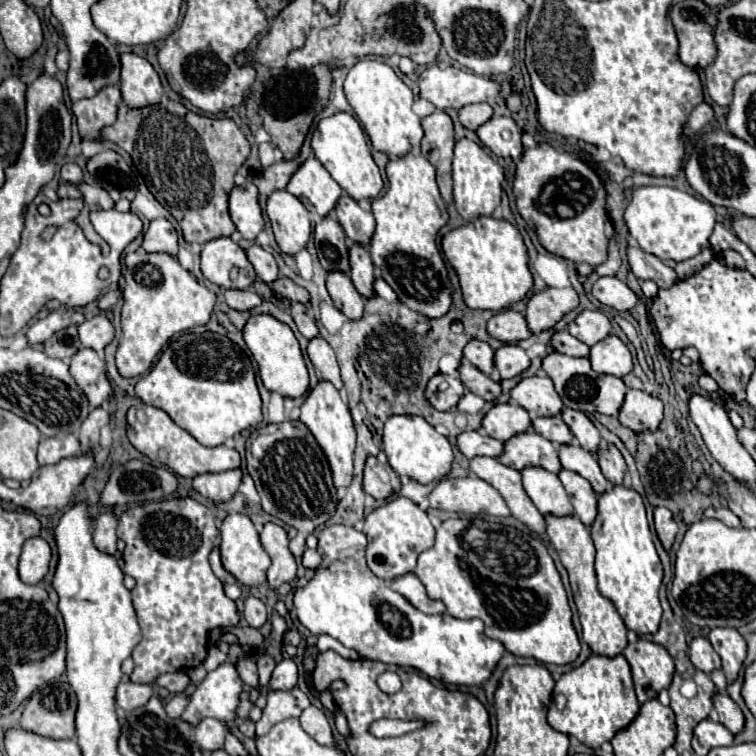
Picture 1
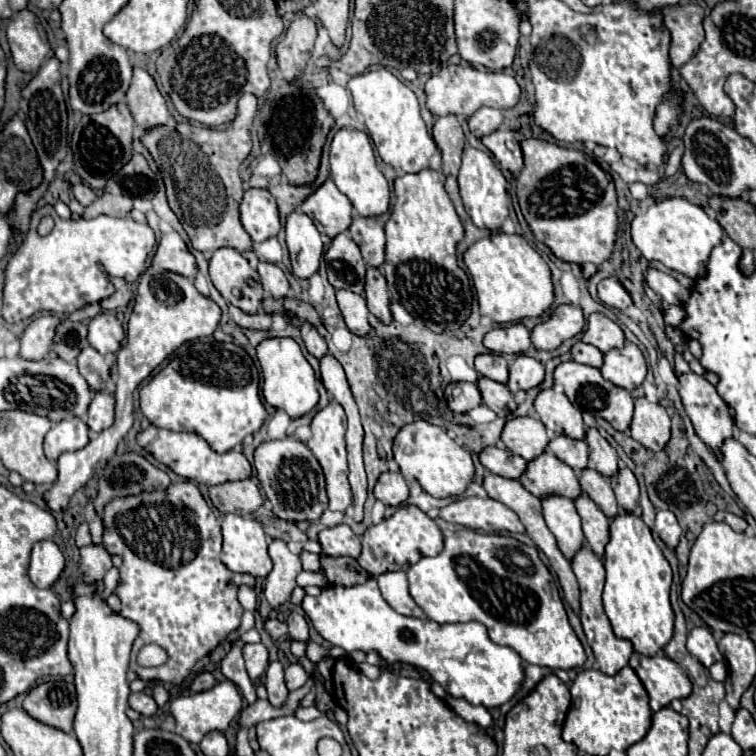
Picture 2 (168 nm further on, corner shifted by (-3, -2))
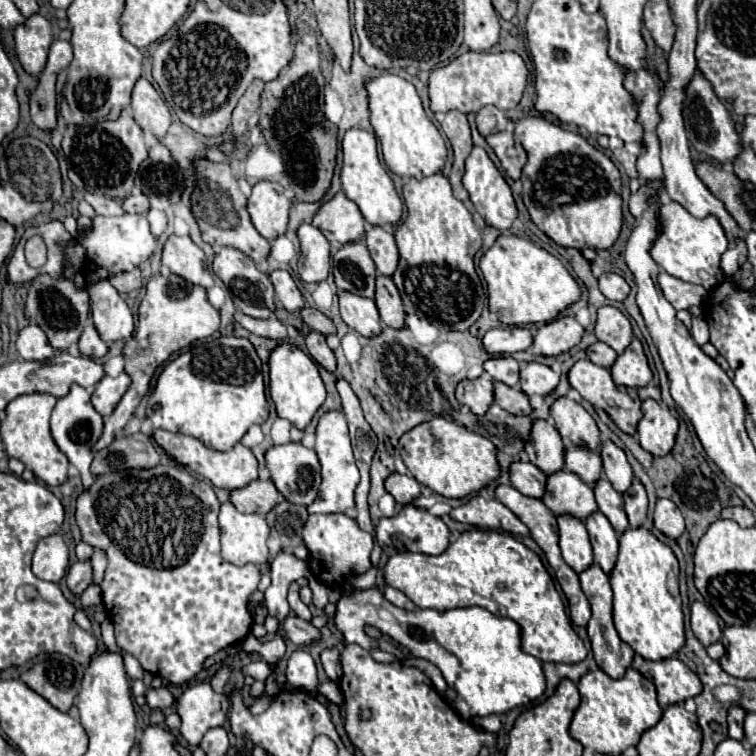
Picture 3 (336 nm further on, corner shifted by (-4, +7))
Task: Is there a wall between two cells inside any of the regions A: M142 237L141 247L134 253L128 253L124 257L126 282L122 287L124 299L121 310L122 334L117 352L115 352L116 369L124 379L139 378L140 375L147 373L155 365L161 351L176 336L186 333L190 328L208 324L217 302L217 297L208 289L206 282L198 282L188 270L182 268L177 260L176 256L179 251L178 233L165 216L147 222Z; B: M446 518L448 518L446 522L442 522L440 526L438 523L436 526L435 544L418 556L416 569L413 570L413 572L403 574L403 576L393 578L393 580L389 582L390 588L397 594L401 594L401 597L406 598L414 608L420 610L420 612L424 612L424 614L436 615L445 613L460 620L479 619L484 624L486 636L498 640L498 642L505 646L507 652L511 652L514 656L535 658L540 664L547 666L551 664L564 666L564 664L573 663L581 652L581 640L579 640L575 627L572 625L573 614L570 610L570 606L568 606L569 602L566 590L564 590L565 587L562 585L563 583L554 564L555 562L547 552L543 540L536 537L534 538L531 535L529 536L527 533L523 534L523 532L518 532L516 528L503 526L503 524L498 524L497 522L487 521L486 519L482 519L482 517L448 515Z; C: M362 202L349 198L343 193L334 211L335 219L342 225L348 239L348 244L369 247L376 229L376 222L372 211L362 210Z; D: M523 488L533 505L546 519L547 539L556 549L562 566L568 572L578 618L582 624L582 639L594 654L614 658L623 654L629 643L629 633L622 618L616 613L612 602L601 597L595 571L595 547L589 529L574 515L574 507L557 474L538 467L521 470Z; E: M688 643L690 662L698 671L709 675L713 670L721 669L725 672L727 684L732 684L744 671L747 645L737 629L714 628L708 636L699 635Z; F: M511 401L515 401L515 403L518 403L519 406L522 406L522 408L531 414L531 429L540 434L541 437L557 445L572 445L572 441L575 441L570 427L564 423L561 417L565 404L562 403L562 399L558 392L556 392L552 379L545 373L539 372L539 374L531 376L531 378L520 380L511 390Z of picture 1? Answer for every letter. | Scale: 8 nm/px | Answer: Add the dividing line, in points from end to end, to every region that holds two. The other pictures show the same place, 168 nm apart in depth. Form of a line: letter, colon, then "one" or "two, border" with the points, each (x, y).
A: two, border (141, 246), (148, 252), (168, 253), (175, 257)
B: two, border (412, 573), (419, 579), (427, 594), (433, 600), (440, 602), (445, 612)
C: one
D: two, border (573, 515), (559, 516), (545, 517)
E: two, border (706, 637), (719, 655), (721, 668)
F: two, border (560, 417), (534, 416), (532, 418)

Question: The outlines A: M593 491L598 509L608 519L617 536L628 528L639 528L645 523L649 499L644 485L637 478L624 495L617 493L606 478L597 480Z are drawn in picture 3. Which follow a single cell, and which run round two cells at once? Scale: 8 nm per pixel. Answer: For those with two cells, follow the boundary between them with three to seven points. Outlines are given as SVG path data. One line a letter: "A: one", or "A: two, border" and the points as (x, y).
A: two, border (623, 495), (624, 509), (629, 527)

